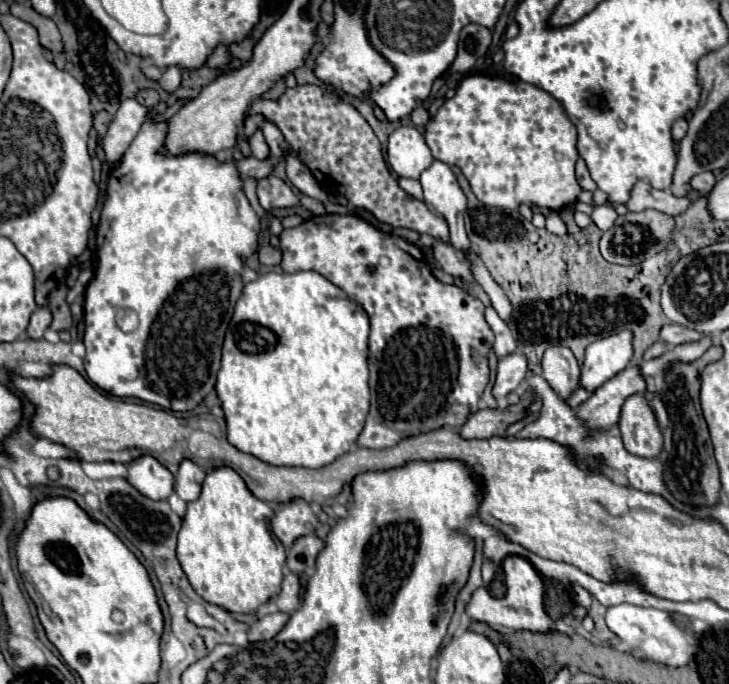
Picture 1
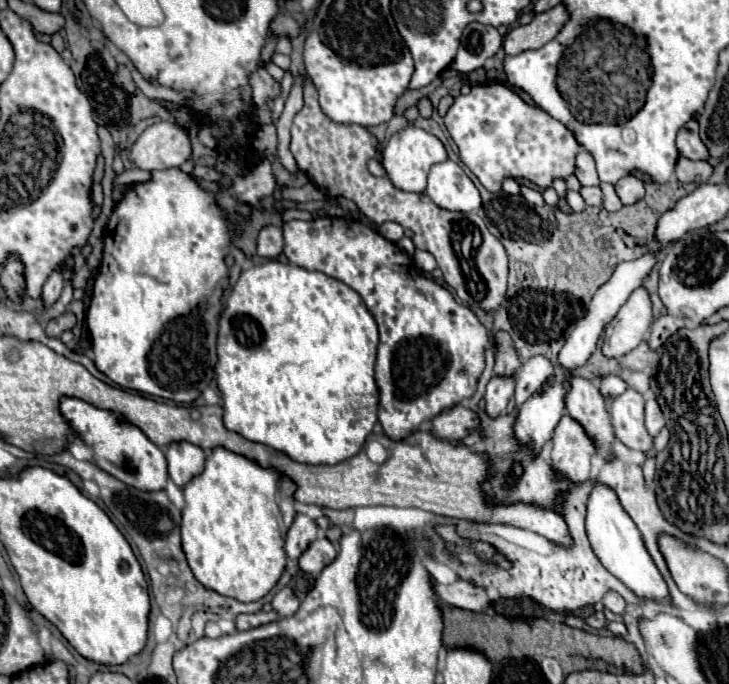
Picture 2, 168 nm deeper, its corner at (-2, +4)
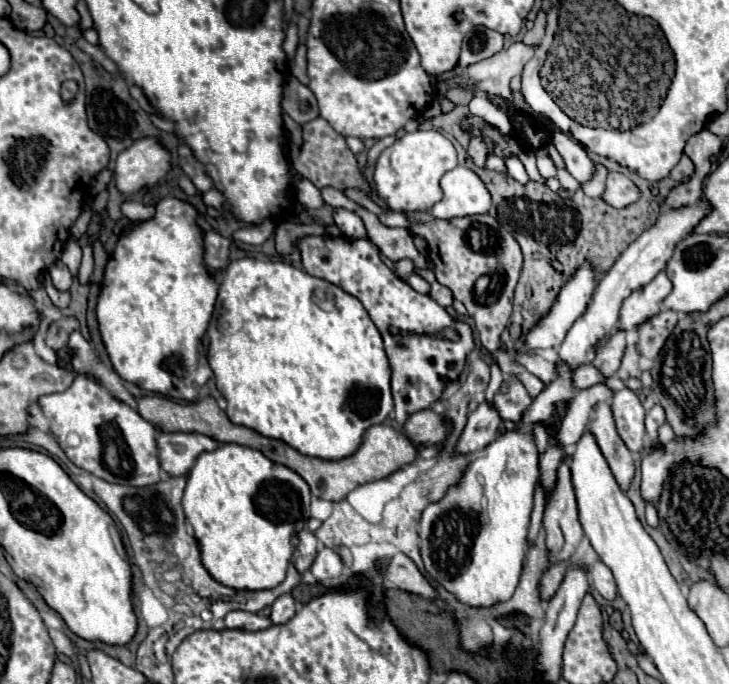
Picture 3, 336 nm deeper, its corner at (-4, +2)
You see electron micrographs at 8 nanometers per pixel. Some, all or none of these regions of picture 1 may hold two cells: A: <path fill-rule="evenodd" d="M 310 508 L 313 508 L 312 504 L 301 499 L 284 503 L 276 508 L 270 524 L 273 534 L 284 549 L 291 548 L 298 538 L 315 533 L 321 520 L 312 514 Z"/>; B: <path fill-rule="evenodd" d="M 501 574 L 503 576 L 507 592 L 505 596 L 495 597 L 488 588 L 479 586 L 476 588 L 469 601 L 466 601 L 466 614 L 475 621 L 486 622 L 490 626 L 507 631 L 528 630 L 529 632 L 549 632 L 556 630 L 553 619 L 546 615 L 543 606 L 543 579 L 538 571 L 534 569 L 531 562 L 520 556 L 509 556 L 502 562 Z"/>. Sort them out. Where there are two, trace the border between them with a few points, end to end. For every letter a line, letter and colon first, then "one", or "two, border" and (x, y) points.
A: one
B: one

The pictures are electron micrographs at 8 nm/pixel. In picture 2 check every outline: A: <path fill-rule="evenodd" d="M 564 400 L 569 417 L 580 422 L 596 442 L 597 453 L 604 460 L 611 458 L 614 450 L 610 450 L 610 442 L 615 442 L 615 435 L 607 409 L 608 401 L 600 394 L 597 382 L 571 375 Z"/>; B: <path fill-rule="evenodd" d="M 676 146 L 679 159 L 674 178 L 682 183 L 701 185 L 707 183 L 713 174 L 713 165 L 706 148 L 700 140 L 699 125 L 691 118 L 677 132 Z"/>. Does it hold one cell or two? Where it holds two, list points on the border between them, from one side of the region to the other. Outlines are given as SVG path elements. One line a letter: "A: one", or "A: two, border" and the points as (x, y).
A: one
B: two, border (679, 157), (694, 159), (709, 160)

